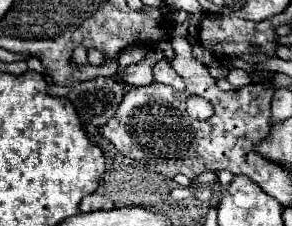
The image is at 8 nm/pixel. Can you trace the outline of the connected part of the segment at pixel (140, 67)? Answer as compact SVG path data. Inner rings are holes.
M154 51L152 55L148 53L146 59L142 59L140 63L130 65L130 69L126 69L126 73L124 73L126 81L128 81L132 87L150 85L150 83L154 81L154 77L152 77L152 67L154 67L154 63L156 63L158 59L162 59L162 57L164 57L162 51Z

